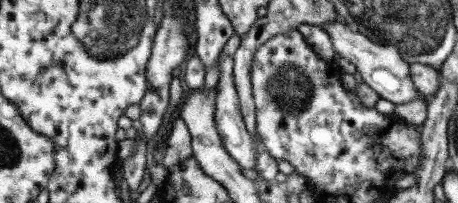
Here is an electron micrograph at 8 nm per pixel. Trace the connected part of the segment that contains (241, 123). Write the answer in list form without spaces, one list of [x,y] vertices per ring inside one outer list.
[[[220,53],[220,75],[219,84],[217,85],[216,96],[216,126],[218,126],[218,132],[222,136],[222,142],[224,142],[224,148],[230,152],[230,156],[242,166],[242,168],[255,169],[257,150],[254,140],[252,140],[252,134],[248,132],[244,116],[242,114],[242,106],[239,100],[239,95],[235,86],[235,55],[228,55],[228,53]]]

